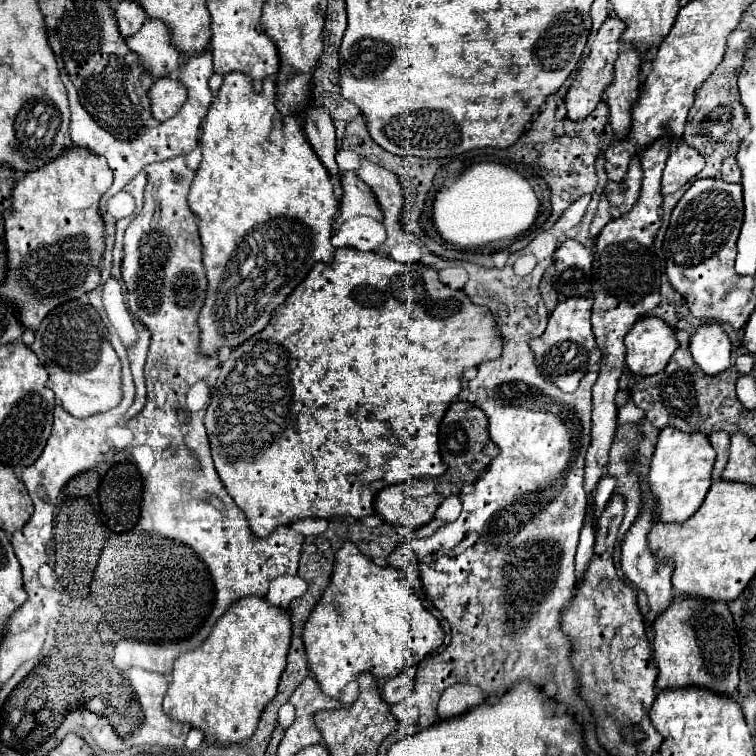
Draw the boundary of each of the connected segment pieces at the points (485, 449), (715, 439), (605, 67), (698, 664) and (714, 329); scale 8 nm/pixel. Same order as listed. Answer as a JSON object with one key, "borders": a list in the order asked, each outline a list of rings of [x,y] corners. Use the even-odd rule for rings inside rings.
{"borders":[[[[453,402],[443,416],[439,426],[439,452],[443,462],[447,464],[445,476],[429,478],[429,480],[409,480],[401,484],[393,484],[383,488],[375,496],[375,514],[387,522],[407,528],[419,528],[433,518],[435,508],[449,496],[459,494],[465,484],[477,480],[481,470],[489,466],[489,462],[497,456],[495,444],[487,436],[487,418],[485,414],[469,402]]],[[[715,432],[715,436],[709,436],[711,446],[717,452],[717,462],[713,468],[713,482],[717,482],[721,478],[721,472],[727,466],[727,454],[729,454],[729,436],[723,436],[723,432]]],[[[607,18],[603,22],[603,26],[599,28],[597,38],[591,44],[589,58],[583,62],[581,70],[577,72],[573,84],[569,86],[569,92],[565,96],[565,106],[567,106],[567,118],[569,120],[581,120],[581,118],[589,116],[589,112],[595,110],[595,106],[601,102],[601,96],[603,96],[605,88],[613,80],[613,64],[615,64],[615,60],[619,56],[619,50],[621,50],[619,38],[621,38],[623,30],[625,30],[625,24],[619,18]]],[[[675,596],[671,608],[653,622],[653,644],[655,644],[655,662],[659,668],[657,690],[669,688],[705,688],[721,696],[733,698],[739,686],[739,664],[741,664],[741,642],[739,632],[733,622],[733,614],[725,602],[709,602],[691,596]]],[[[719,324],[701,326],[689,344],[693,362],[709,376],[717,376],[731,366],[731,342]]]]}

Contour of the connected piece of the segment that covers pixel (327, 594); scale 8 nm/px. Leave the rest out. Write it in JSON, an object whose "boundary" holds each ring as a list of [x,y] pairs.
{"boundary":[[[343,542],[335,552],[335,564],[331,572],[331,582],[325,588],[321,600],[311,610],[311,616],[303,628],[303,642],[307,652],[307,664],[319,682],[319,688],[345,704],[353,704],[358,696],[357,674],[371,672],[377,678],[391,678],[399,674],[405,666],[421,662],[427,654],[443,644],[443,630],[437,618],[431,616],[421,604],[421,600],[411,592],[404,573],[391,566],[377,566],[353,542]]]}

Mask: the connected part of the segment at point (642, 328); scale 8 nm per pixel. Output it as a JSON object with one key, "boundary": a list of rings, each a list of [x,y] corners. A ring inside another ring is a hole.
{"boundary":[[[657,316],[641,318],[625,336],[625,364],[633,374],[651,376],[663,372],[673,352],[679,348],[675,328]]]}

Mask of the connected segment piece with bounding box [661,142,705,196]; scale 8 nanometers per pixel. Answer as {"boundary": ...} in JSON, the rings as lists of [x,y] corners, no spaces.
{"boundary":[[[679,142],[667,158],[667,166],[663,170],[663,180],[661,180],[661,194],[667,196],[677,192],[683,184],[695,178],[703,170],[703,166],[705,166],[703,156],[699,156],[695,148]]]}

